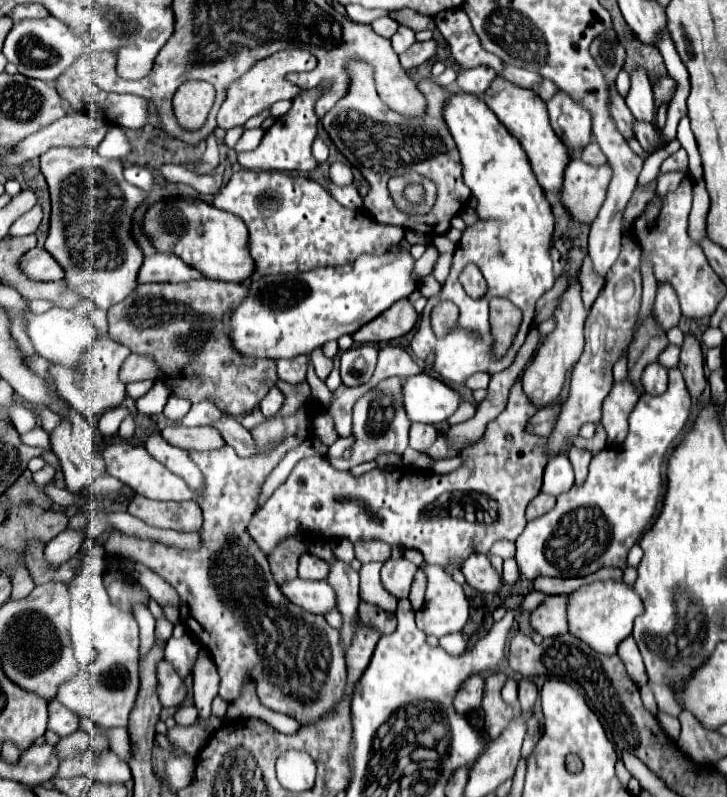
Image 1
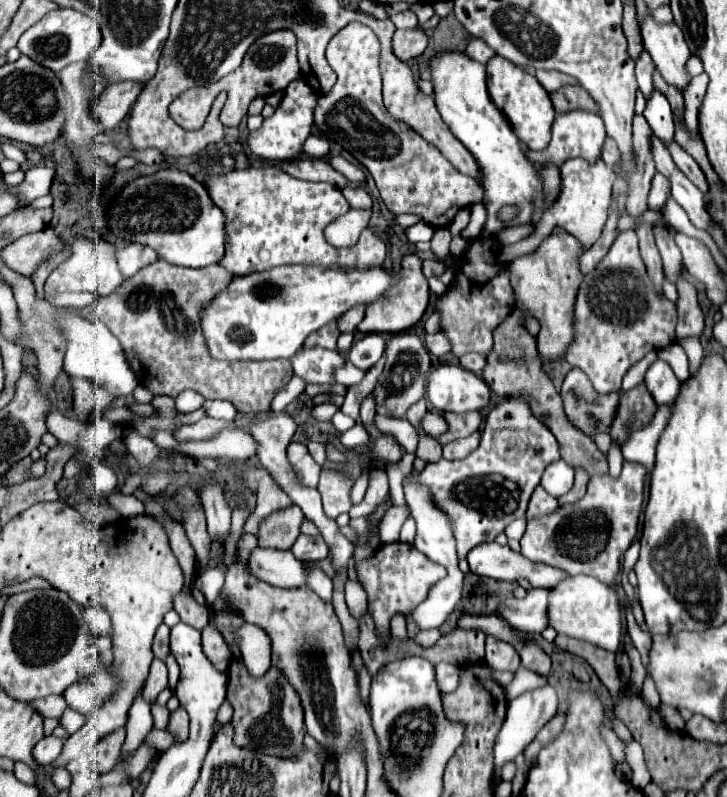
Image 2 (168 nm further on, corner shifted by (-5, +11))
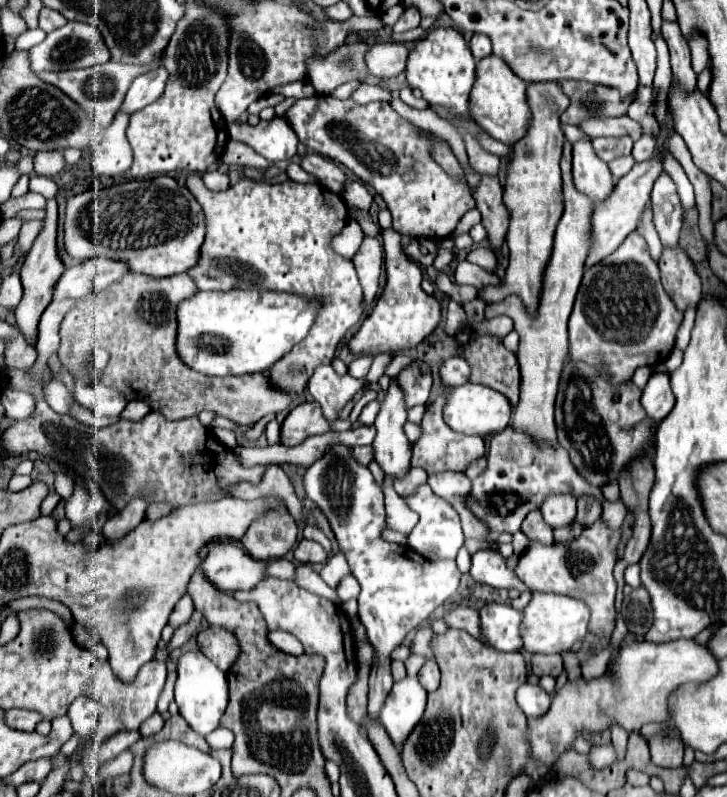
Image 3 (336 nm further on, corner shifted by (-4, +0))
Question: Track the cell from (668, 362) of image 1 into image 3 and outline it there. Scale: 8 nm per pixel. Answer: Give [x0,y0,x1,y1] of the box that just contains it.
[568,232,682,384]

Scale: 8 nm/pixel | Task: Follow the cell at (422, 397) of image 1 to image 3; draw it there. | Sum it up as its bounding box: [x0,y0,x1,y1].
[444,382,512,436]

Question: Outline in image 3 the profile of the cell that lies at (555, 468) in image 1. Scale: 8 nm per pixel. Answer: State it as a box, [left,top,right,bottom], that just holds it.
[540,494,576,528]

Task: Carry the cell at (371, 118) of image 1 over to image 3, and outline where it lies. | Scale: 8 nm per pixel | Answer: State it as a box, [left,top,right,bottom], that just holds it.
[284,96,476,238]

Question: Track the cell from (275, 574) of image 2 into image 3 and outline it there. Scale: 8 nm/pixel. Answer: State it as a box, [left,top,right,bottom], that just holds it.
[200,542,266,592]

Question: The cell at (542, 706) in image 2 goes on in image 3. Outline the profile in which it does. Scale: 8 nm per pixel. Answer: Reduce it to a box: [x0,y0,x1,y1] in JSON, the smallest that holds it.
[516,684,550,718]

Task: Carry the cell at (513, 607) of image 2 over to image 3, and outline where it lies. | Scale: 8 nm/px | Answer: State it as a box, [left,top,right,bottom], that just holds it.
[480,604,522,652]

